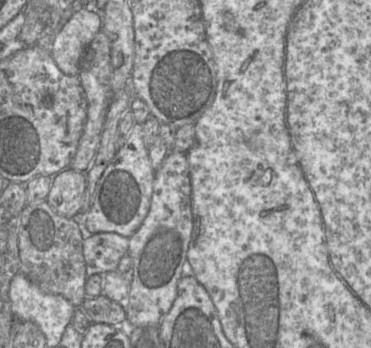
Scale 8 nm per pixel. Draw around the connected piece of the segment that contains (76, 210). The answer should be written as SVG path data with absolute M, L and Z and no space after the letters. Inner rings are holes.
M66 168L52 177L46 201L58 215L81 223L86 186L86 172Z

